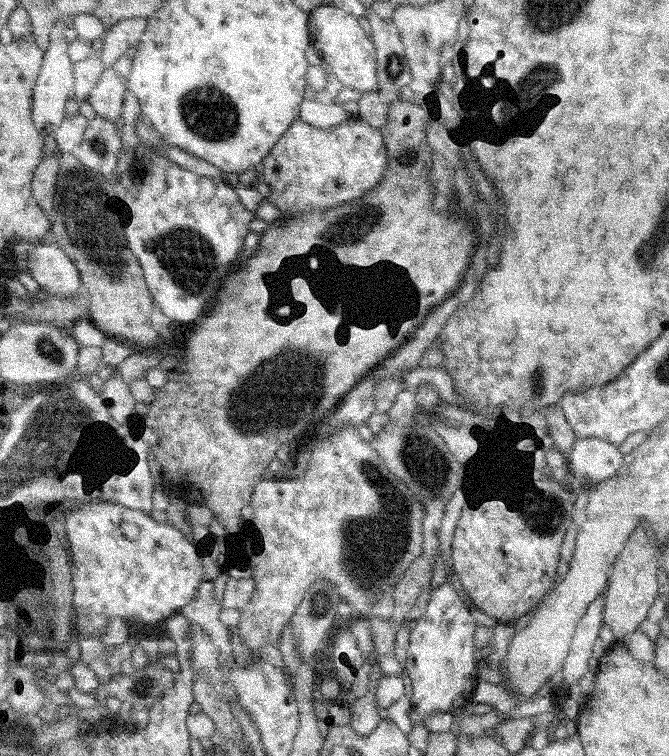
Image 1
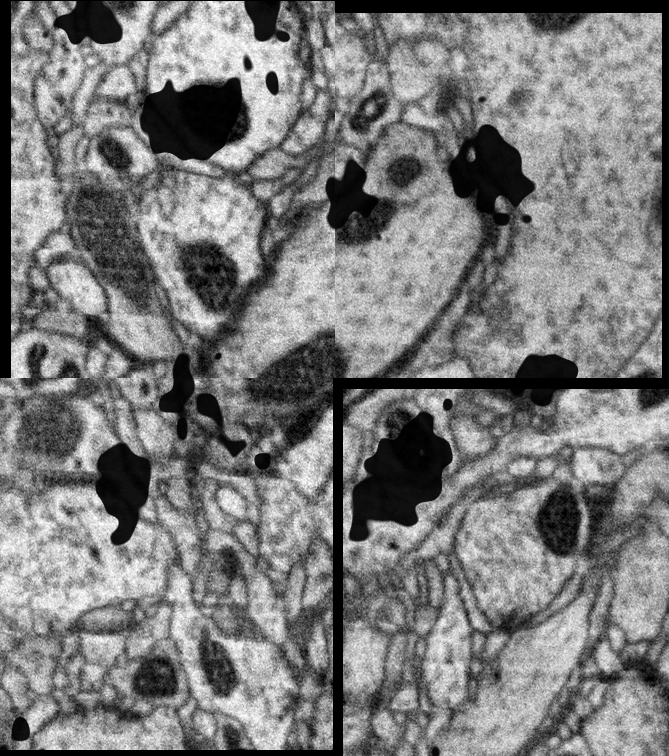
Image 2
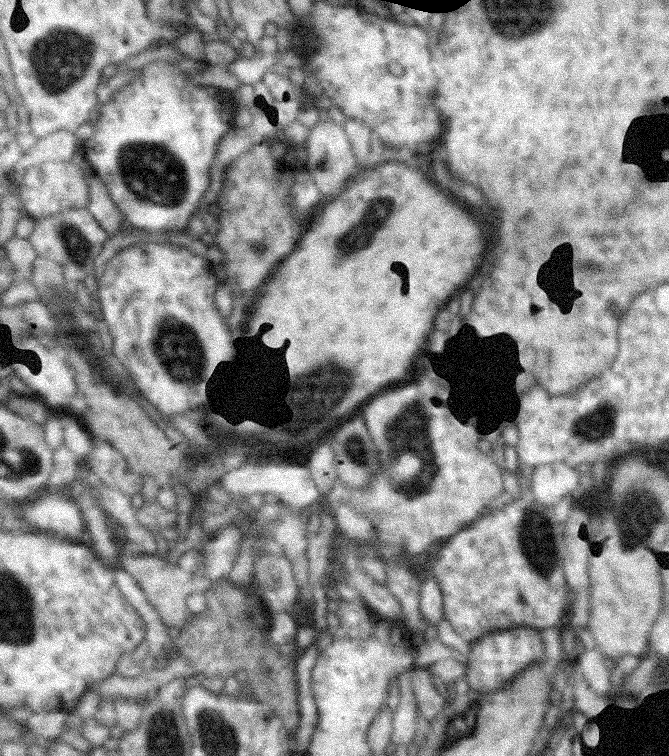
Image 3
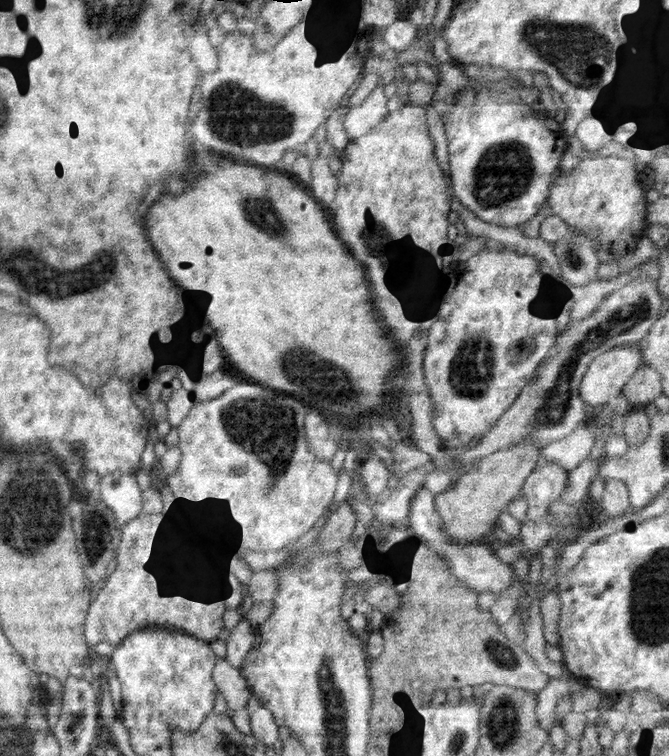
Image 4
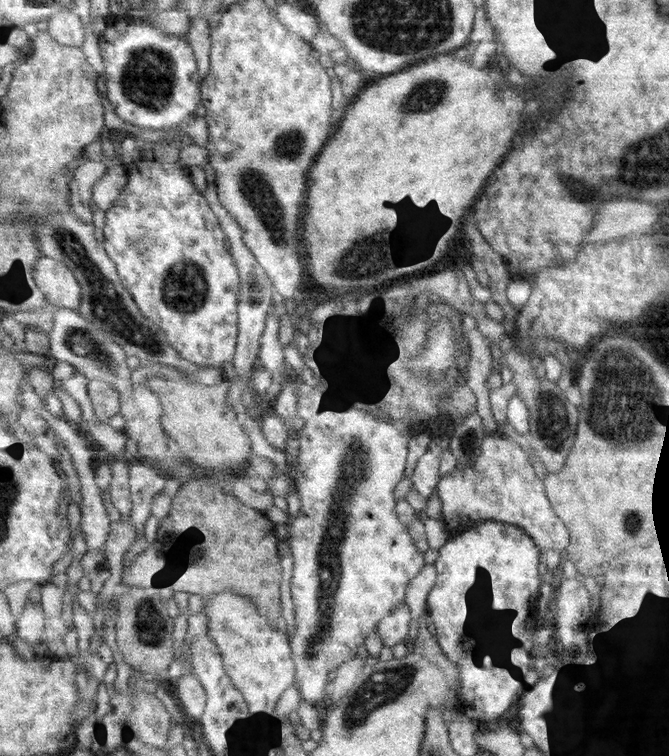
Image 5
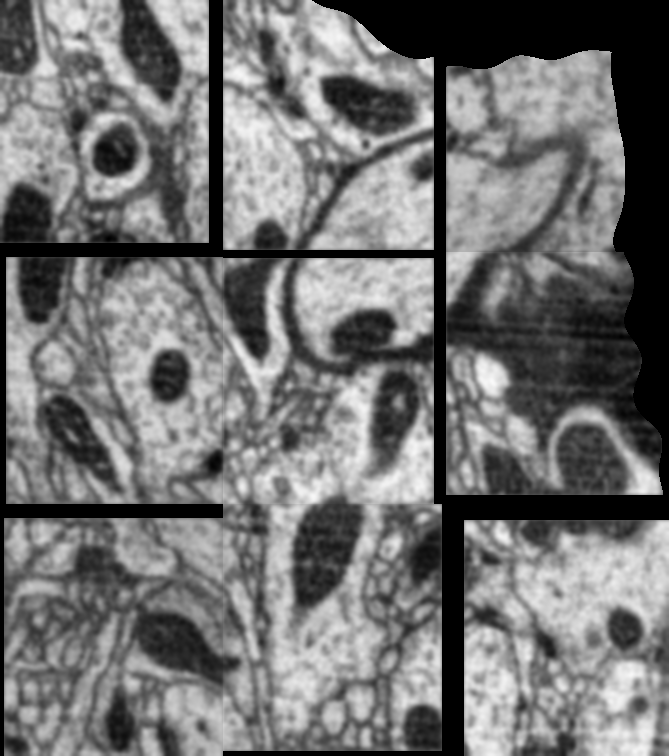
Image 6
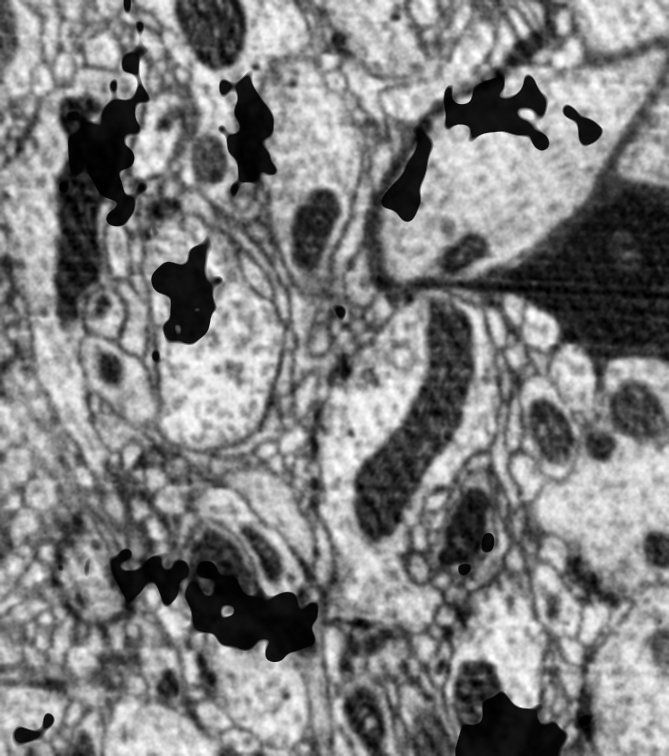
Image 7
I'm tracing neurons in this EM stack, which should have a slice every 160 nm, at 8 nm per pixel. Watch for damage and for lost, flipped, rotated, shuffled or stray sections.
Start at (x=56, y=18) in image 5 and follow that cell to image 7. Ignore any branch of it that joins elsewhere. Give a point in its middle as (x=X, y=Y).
(x=103, y=50)

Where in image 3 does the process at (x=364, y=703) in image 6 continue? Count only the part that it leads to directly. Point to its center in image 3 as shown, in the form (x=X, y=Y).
(x=406, y=721)

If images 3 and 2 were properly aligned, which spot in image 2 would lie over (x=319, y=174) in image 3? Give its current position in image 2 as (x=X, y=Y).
(x=356, y=136)

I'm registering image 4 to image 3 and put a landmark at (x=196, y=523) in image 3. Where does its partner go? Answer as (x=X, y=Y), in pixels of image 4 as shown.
(x=467, y=524)

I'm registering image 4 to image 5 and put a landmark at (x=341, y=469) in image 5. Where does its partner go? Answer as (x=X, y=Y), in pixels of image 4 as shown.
(x=314, y=563)

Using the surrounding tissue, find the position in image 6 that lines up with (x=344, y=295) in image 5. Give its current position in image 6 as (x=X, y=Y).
(x=313, y=387)

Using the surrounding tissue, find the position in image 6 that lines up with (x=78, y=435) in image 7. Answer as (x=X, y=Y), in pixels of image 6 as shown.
(x=34, y=486)

